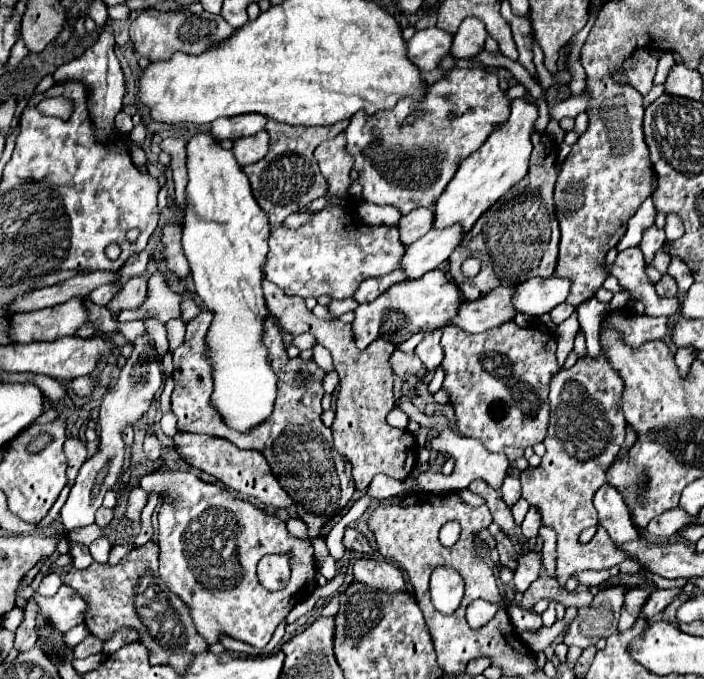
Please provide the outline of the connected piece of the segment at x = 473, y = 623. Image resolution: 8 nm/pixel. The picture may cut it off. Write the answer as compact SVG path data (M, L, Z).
M481 599L475 600L466 610L466 620L471 628L477 629L490 621L499 608L506 609L508 605L506 601L501 604L491 604Z

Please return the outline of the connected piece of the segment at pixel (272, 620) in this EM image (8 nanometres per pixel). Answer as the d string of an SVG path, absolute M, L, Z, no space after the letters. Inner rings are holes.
M157 470L157 472L145 474L145 476L141 478L139 486L143 486L145 490L155 490L155 492L159 492L159 494L163 496L163 504L161 504L161 508L159 508L159 528L157 528L157 544L159 544L159 548L161 548L161 556L159 556L159 576L161 576L163 582L171 588L171 592L175 592L179 598L183 598L185 604L191 608L191 616L193 616L195 628L197 628L197 632L199 632L209 644L215 644L223 634L227 634L227 636L231 636L231 638L235 638L235 640L241 640L241 642L247 642L247 644L251 644L251 646L255 646L255 648L263 648L263 646L271 640L275 628L287 618L287 614L291 612L291 608L293 608L299 600L305 600L307 596L311 596L311 592L315 590L317 580L315 580L313 562L311 562L311 558L314 557L314 548L307 540L299 540L299 538L291 536L291 534L287 532L285 522L283 522L281 518L277 518L277 516L273 516L273 514L269 514L269 512L265 512L265 510L261 510L261 508L255 508L255 506L249 504L249 502L237 500L237 498L233 498L227 490L217 488L215 484L207 484L207 482L199 480L197 476L193 476L193 474L189 474L189 472L161 472L161 470ZM276 553L290 554L291 580L289 580L289 584L287 584L285 588L281 588L281 590L277 590L277 592L269 592L269 590L265 590L265 588L261 586L261 582L257 580L255 568L257 568L257 562L259 562L265 554Z

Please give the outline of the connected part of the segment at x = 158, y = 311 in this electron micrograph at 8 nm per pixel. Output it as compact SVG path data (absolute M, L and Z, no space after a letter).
M153 272L149 276L149 290L147 290L147 302L139 310L123 310L117 320L119 322L129 322L129 320L143 320L147 316L157 316L161 322L167 322L171 318L179 316L179 302L181 296L171 292L165 274L163 272Z

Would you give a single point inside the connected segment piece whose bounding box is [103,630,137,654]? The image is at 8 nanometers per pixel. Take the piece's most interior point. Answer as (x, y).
(124, 636)

